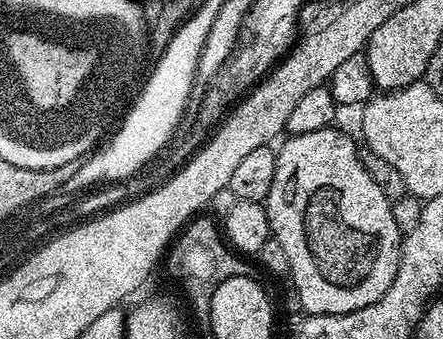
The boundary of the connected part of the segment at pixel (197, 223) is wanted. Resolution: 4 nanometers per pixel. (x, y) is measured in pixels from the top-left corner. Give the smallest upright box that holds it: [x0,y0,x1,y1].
[168,215,252,323]

